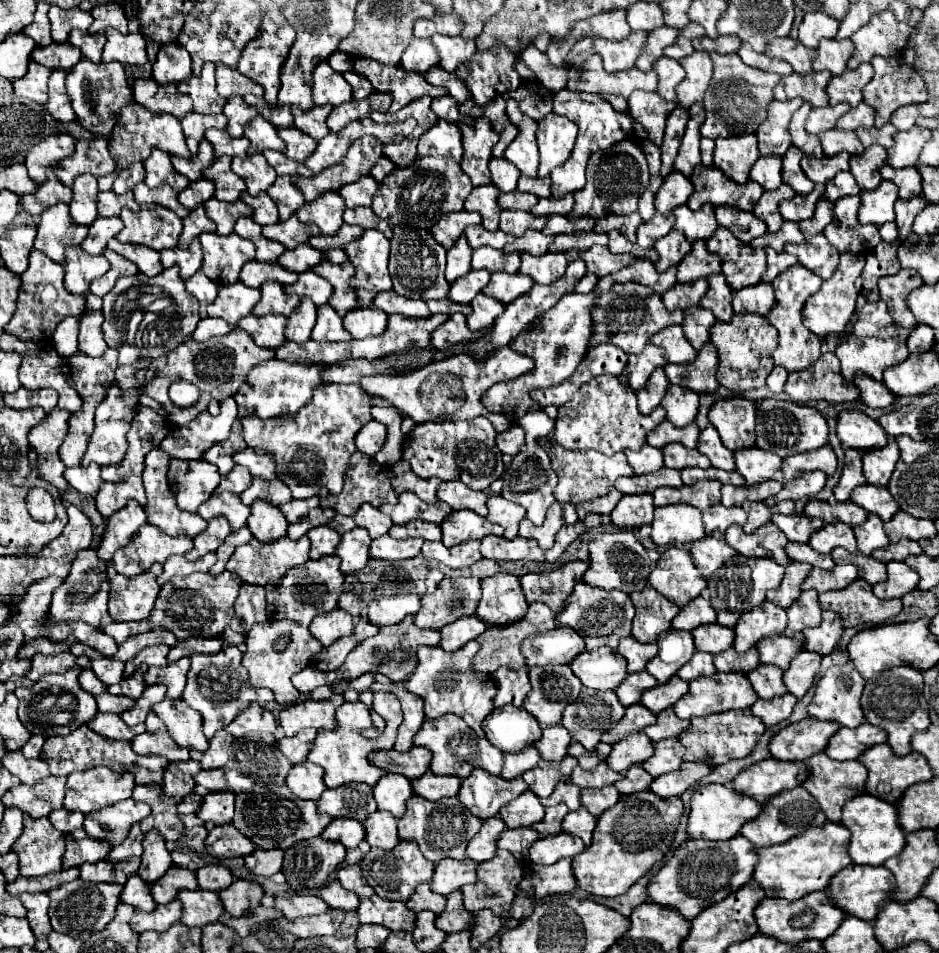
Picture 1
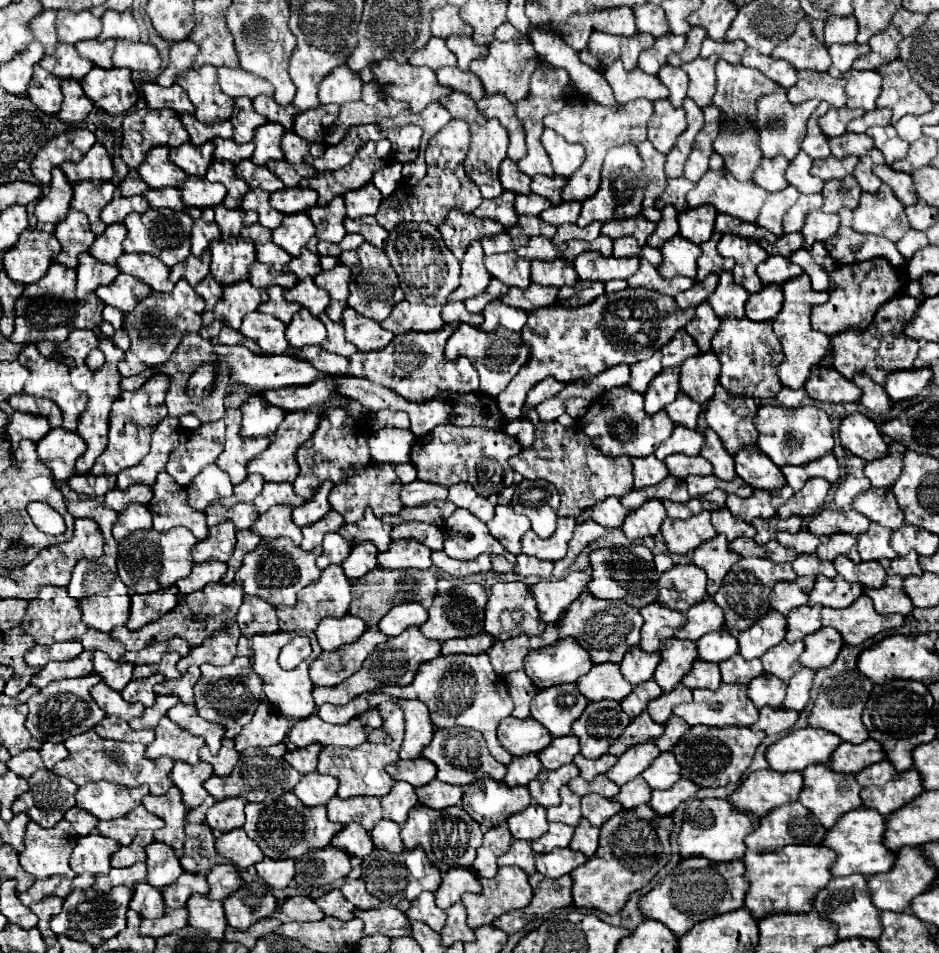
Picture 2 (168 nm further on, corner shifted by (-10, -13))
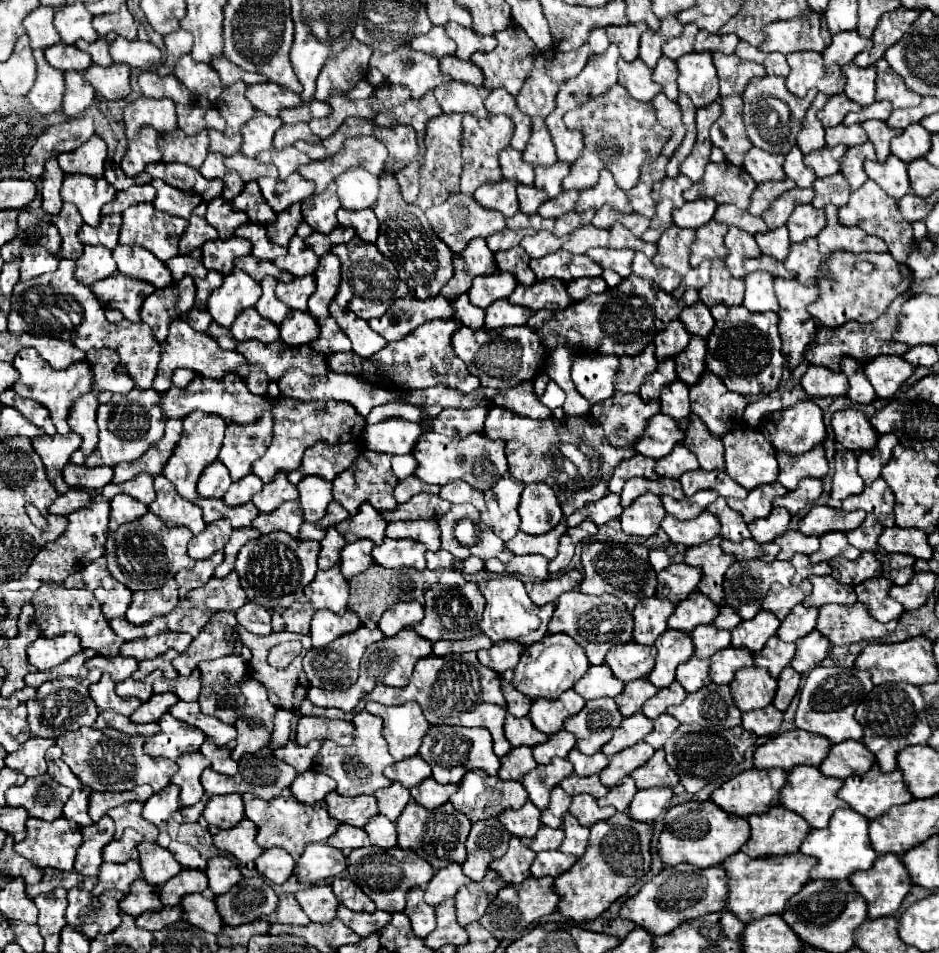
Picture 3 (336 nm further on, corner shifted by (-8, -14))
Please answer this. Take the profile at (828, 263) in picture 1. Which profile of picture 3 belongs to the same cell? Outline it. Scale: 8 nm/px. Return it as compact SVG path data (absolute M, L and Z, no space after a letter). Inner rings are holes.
M808 238L806 242L790 246L790 254L786 256L784 266L788 270L794 270L796 278L802 284L814 286L818 282L816 274L818 274L822 262L824 262L824 258L818 254L818 242L816 242L816 238Z

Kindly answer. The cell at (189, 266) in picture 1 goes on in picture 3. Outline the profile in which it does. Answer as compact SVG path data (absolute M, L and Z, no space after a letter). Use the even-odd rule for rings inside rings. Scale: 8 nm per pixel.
M196 248L196 250L194 250L192 254L188 254L188 256L170 258L170 262L166 262L166 266L170 268L174 280L184 278L184 276L206 278L206 274L208 274L206 266L202 264L202 252L200 252L200 248Z

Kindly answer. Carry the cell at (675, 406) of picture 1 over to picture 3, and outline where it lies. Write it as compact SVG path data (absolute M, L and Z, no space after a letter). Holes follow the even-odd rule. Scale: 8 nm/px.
M672 382L660 394L662 414L672 416L674 420L684 420L690 416L690 400L688 400L688 386L684 382Z

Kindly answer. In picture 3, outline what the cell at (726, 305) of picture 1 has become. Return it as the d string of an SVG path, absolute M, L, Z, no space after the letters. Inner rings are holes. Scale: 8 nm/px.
M712 262L710 282L700 290L700 300L706 306L740 306L744 300L744 282L732 278L724 262Z

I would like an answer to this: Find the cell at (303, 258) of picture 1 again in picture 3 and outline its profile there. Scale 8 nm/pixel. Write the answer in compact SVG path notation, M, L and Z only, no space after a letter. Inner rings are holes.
M294 236L288 244L288 254L282 258L276 258L274 264L280 270L290 272L292 276L306 276L306 274L314 274L316 266L318 266L320 258L304 244L304 240L300 236Z

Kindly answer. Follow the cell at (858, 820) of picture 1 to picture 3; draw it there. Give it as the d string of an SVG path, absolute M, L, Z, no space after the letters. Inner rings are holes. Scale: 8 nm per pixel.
M838 808L836 814L832 814L828 828L822 830L810 830L806 840L802 842L800 852L818 858L818 864L812 868L810 878L812 880L844 880L850 878L856 870L870 870L874 866L878 854L874 852L870 838L868 838L868 818L862 818L862 814L850 810L850 808Z

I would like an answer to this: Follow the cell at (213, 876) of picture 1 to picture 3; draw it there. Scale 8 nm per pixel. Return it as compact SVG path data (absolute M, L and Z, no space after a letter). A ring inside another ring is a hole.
M216 856L216 858L208 860L206 876L208 876L208 888L216 896L230 890L242 878L240 870L236 868L236 862L232 858L228 858L228 856Z

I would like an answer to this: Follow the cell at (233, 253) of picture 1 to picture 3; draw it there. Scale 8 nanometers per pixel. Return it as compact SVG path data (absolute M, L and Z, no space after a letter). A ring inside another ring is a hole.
M232 236L228 240L212 240L202 246L202 262L208 270L216 270L220 274L230 274L234 270L234 258L248 256L250 242L246 238Z

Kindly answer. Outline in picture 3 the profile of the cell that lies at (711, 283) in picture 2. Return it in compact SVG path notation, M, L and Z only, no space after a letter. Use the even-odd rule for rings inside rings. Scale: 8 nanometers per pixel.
M704 260L698 268L691 268L683 277L680 288L676 288L676 290L672 292L672 296L674 296L674 298L682 298L684 289L694 287L700 290L704 287L710 280L710 267L711 261Z

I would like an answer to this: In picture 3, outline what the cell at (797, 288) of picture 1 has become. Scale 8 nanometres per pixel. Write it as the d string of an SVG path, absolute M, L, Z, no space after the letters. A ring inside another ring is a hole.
M776 278L774 280L774 290L776 290L776 296L778 296L778 302L780 302L780 310L778 310L778 330L780 330L780 338L782 338L782 354L788 362L788 368L790 372L796 370L806 358L804 358L804 352L806 348L814 342L814 334L818 332L818 326L814 322L814 318L810 318L808 314L808 304L810 302L816 302L818 300L818 286L802 286L796 278L792 280L784 280L784 278Z

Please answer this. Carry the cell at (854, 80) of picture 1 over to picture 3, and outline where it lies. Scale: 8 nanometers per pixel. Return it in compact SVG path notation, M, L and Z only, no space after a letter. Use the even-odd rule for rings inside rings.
M846 64L842 68L846 80L846 96L854 102L858 102L860 106L870 106L874 102L874 94L876 94L876 70L874 66L868 68L858 68L856 64Z

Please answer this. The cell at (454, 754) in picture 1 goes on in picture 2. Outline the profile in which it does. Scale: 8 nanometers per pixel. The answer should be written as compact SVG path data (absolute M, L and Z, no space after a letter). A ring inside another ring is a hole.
M468 727L436 729L432 741L422 749L422 755L438 767L436 777L442 783L450 783L450 785L472 785L472 781L478 781L480 777L486 777L486 775L502 781L506 773L506 767L490 755L482 733L476 729L468 729Z

